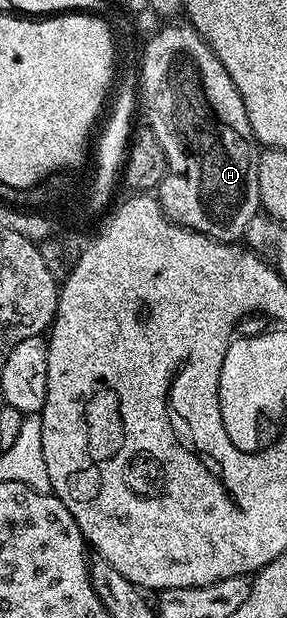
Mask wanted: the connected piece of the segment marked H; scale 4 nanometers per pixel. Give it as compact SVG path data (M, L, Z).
M171 20L152 36L141 54L139 71L141 114L147 118L154 136L160 141L167 157L167 172L157 187L159 207L164 216L179 226L200 230L218 242L235 244L249 228L249 220L260 213L257 196L256 143L251 136L251 125L241 92L229 80L225 64L217 60L213 48L186 20Z

